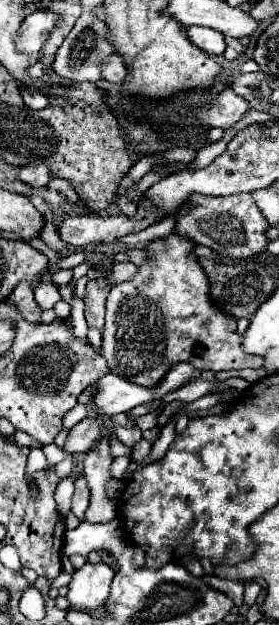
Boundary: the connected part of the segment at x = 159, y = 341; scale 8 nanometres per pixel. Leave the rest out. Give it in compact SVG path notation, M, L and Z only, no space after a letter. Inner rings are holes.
M175 231L169 237L155 239L147 245L147 261L139 265L139 271L109 291L99 355L107 359L111 373L155 389L175 363L191 363L195 369L215 373L263 367L261 357L243 353L233 315L219 311L213 303L209 279L193 249L195 243Z

